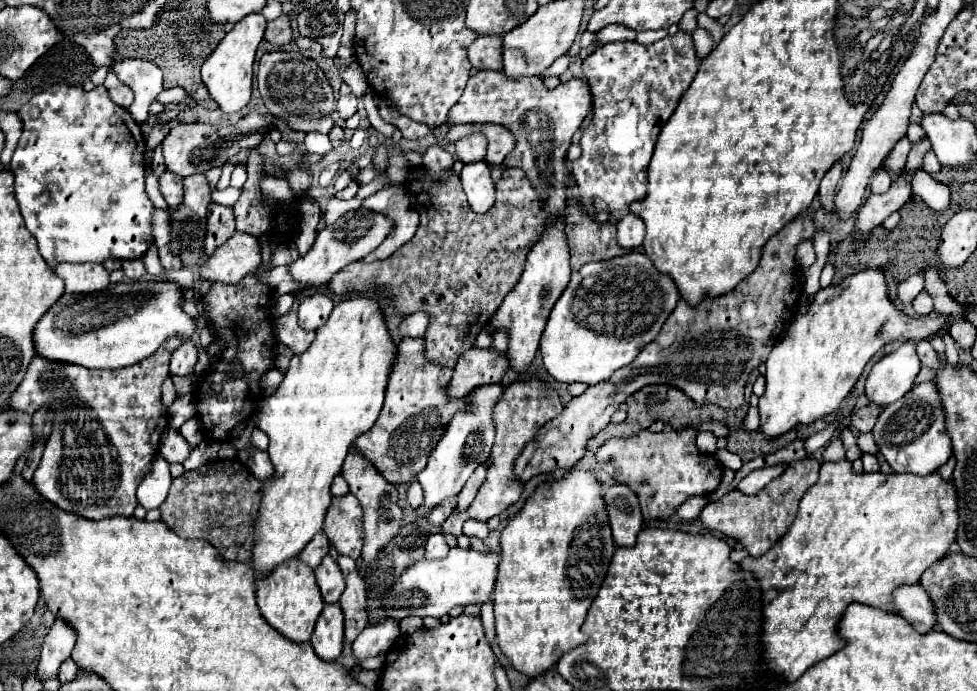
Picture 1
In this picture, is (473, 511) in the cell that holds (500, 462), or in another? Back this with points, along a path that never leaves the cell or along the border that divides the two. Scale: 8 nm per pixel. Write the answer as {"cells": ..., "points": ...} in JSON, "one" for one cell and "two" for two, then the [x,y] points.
{"cells":"one","points":[[476,510]]}

